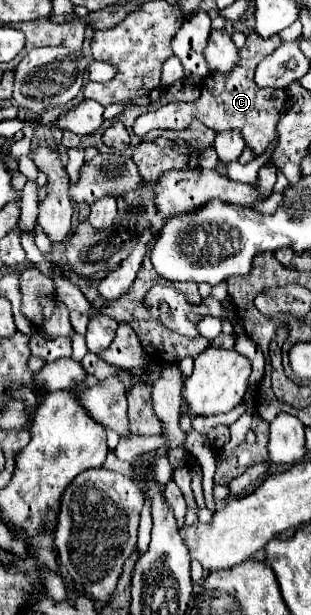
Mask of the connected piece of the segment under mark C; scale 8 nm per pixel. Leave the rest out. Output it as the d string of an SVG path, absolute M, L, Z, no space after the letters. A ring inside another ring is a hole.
M250 32L246 38L244 48L240 50L240 60L234 66L234 70L226 76L220 76L220 72L212 72L204 78L204 84L200 88L200 98L194 102L170 102L160 106L158 110L142 114L134 122L134 134L144 136L150 130L182 130L188 128L188 124L198 118L202 124L216 132L224 130L236 130L242 134L244 142L252 152L262 154L270 142L278 142L276 134L276 124L280 118L280 110L286 100L286 92L280 88L260 88L254 82L254 70L264 60L270 56L278 46L282 44L280 36L270 36L268 40L256 36L256 32Z

